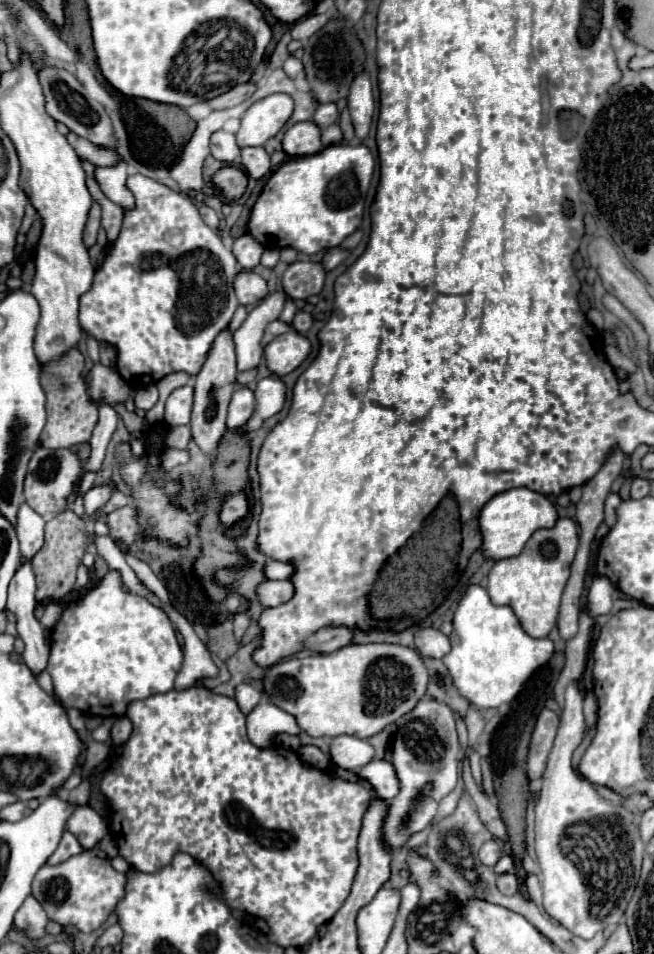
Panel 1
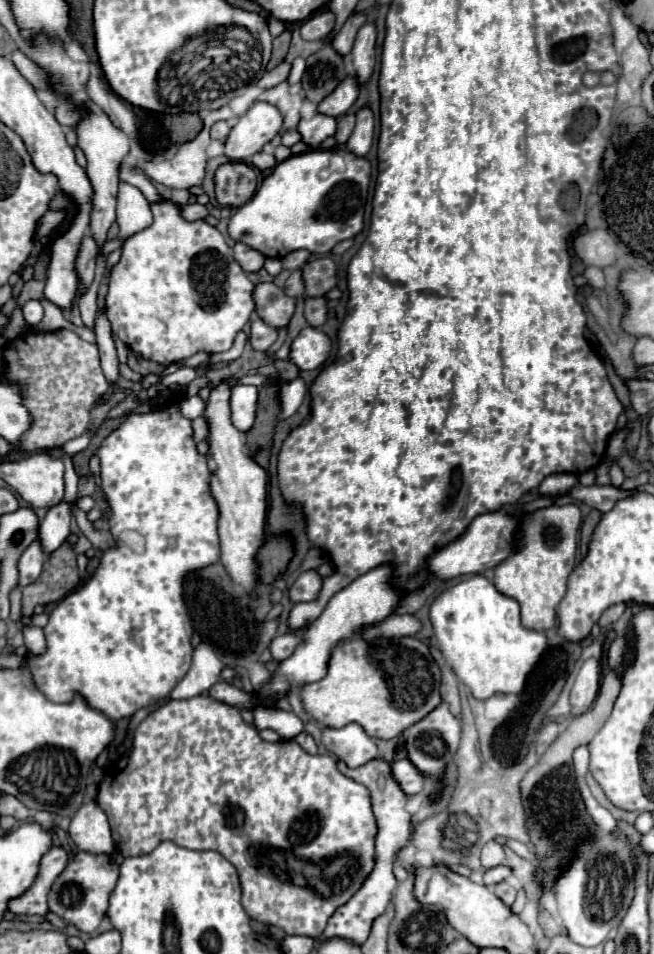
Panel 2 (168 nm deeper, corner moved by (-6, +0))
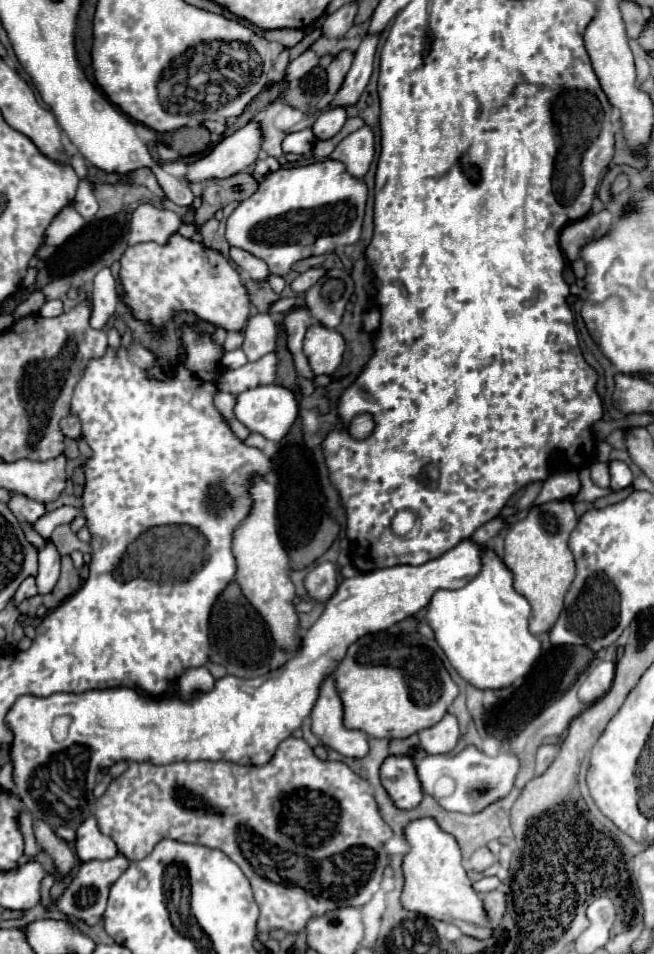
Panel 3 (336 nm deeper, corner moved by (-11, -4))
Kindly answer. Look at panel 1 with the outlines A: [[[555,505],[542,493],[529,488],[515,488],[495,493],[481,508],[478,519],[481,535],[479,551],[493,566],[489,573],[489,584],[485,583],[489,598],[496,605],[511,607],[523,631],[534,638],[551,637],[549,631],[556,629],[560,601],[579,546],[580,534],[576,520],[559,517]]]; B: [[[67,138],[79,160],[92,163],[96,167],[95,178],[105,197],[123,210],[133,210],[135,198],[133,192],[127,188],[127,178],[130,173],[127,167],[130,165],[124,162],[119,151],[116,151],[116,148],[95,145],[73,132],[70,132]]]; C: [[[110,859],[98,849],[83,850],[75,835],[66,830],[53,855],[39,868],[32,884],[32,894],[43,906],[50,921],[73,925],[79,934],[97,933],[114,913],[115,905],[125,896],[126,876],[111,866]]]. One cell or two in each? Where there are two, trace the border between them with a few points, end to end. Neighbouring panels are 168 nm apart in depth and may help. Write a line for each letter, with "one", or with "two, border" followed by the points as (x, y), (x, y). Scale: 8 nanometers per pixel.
A: two, border (559, 517), (552, 526), (538, 528), (517, 555), (500, 558), (491, 563)
B: two, border (123, 162), (121, 161), (114, 166), (98, 166), (96, 168)
C: two, border (84, 850), (58, 864), (46, 864)

